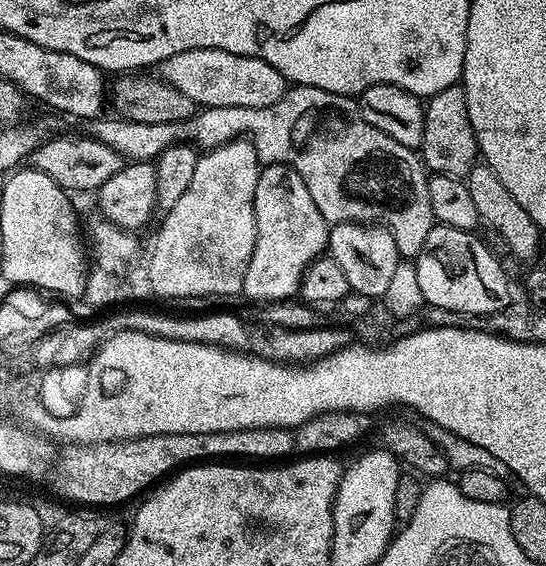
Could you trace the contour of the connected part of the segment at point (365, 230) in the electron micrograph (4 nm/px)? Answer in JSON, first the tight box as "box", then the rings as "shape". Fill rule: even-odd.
{"box":[328,221,400,299],"shape":[[[345,221],[333,226],[328,233],[328,255],[340,265],[351,290],[367,299],[385,298],[388,283],[400,260],[400,254],[392,235],[381,225],[367,225],[357,221]]]}

